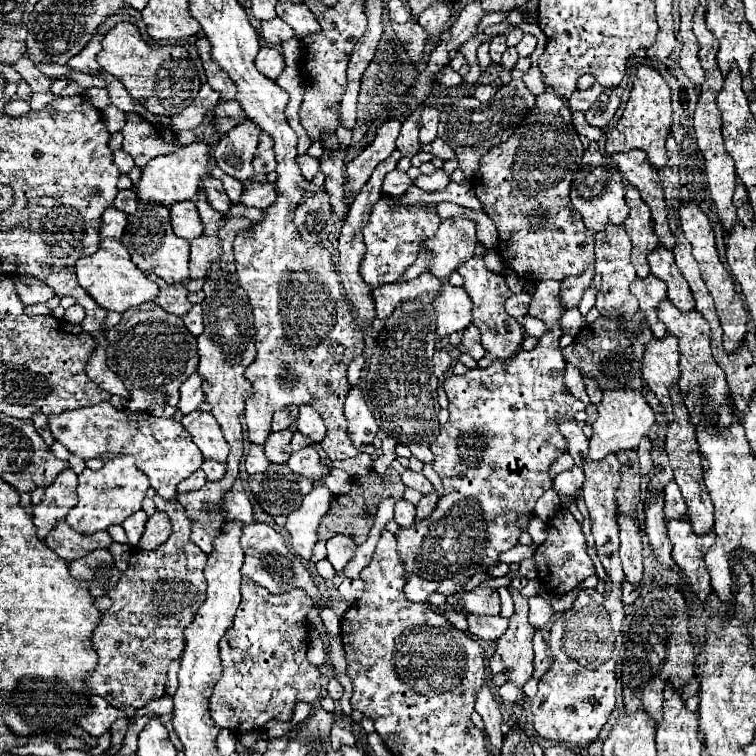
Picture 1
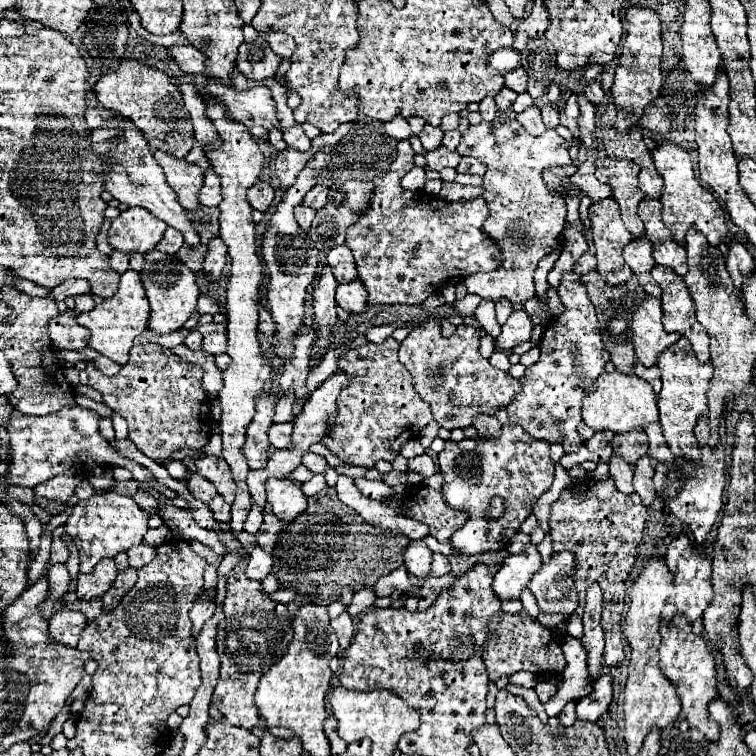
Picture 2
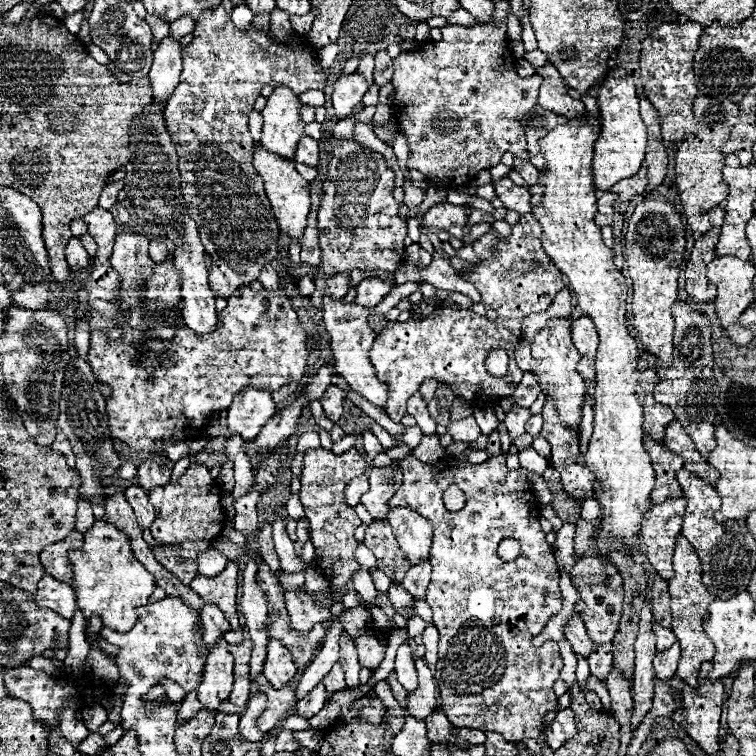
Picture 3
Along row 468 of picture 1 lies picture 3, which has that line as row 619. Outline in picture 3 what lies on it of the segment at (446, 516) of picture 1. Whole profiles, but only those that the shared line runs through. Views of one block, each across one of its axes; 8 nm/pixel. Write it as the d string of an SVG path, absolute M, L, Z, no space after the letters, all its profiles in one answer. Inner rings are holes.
M498 454L482 464L466 464L453 458L443 458L424 464L414 456L406 456L400 462L404 482L394 498L386 504L388 508L408 506L418 510L422 516L430 516L434 526L432 540L432 580L426 592L426 602L434 612L434 626L440 632L436 682L440 688L442 710L446 712L454 728L490 730L506 738L506 742L522 744L524 738L536 740L544 732L544 716L558 704L554 694L554 682L562 670L560 648L536 648L532 640L544 630L546 622L562 610L562 596L558 588L560 570L554 560L554 548L546 542L546 534L540 530L540 514L536 496L528 484L524 470L508 470L506 456ZM450 484L460 486L466 494L466 506L458 512L444 508L444 488ZM504 538L522 542L520 556L512 562L498 558L498 544Z

